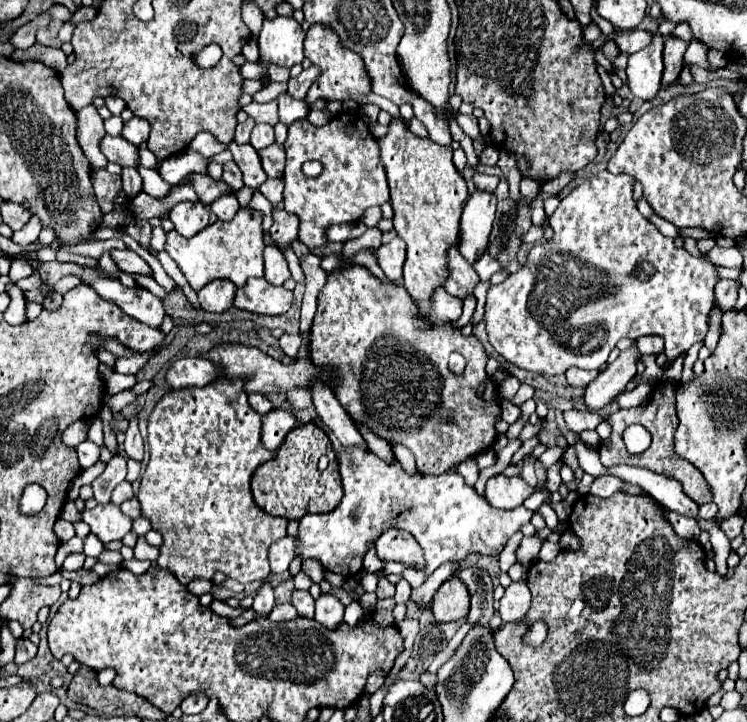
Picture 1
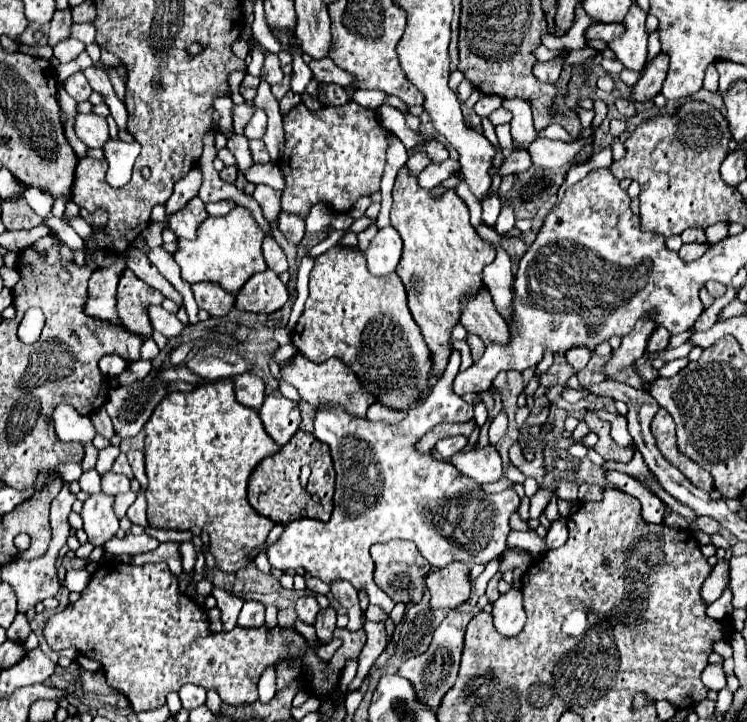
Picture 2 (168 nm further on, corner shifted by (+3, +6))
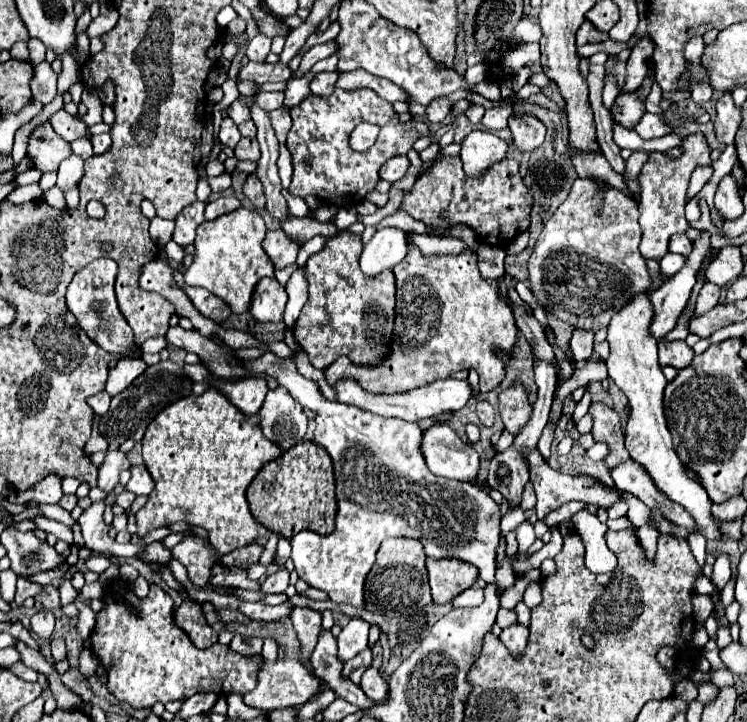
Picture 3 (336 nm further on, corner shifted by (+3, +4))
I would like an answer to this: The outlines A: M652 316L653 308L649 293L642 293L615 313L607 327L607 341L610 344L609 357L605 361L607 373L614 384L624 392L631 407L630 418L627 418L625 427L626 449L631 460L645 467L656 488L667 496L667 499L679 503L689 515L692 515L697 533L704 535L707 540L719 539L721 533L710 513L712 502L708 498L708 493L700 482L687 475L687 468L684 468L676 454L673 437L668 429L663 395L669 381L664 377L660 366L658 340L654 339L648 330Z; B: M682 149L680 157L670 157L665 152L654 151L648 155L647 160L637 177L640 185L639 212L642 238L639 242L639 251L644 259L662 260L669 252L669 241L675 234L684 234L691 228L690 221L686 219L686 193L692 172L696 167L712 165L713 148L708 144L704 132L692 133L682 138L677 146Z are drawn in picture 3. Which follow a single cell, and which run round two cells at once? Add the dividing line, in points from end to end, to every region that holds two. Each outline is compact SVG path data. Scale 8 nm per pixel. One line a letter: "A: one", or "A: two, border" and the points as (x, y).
A: one
B: one

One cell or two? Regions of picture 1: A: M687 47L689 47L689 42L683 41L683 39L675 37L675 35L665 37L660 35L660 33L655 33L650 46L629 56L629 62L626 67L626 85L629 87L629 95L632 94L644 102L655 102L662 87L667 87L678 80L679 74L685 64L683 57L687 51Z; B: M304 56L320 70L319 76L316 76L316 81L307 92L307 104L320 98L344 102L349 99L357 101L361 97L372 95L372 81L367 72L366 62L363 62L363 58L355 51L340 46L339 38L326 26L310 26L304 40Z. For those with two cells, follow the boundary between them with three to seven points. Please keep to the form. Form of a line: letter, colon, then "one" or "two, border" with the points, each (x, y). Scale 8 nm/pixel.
A: two, border (666, 37), (662, 50), (662, 86)
B: one

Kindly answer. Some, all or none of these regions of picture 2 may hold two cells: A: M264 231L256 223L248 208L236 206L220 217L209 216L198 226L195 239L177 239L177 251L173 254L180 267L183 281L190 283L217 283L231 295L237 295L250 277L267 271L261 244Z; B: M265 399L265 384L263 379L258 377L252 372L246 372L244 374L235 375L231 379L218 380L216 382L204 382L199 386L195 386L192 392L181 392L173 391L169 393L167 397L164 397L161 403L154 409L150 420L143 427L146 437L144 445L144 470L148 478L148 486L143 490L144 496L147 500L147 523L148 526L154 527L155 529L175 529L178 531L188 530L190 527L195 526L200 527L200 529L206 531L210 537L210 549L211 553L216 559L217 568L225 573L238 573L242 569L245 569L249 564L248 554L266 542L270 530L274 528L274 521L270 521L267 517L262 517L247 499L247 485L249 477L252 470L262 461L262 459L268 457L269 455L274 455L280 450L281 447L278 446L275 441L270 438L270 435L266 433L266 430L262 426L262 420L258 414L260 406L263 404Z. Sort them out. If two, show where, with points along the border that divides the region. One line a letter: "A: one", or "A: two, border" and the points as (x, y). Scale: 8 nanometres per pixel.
A: one
B: two, border (231, 379), (235, 398), (241, 404), (257, 410)

